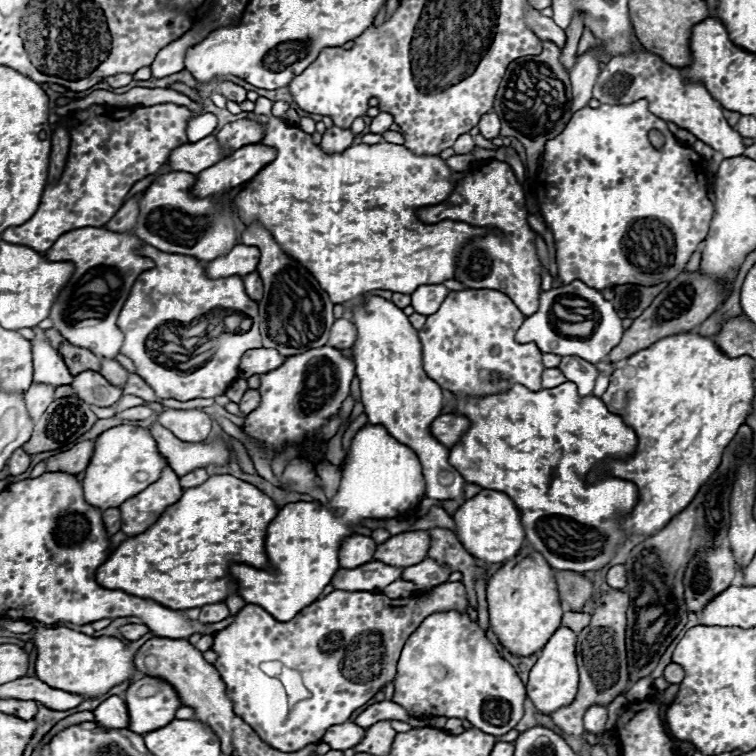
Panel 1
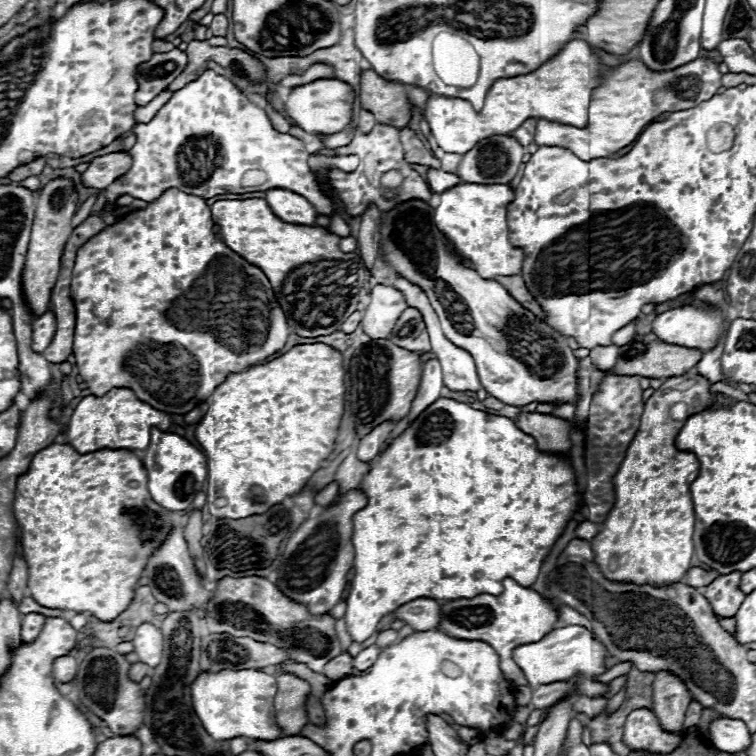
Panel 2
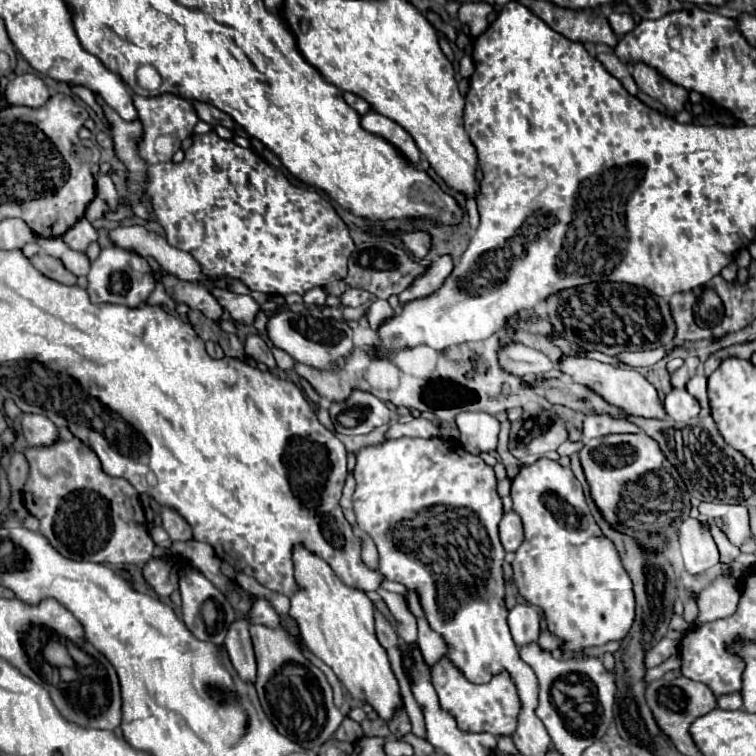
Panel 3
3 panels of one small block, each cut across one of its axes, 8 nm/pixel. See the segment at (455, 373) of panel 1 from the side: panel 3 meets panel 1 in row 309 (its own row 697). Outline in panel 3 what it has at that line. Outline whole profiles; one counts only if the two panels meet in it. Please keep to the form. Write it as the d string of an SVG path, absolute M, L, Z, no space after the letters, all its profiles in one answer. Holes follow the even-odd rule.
M442 658L438 664L432 666L432 682L438 692L440 704L444 710L448 710L458 726L466 732L490 732L494 736L498 734L512 734L516 728L516 716L520 710L520 700L516 694L516 686L512 684L510 676L506 672L494 676L488 684L472 684L468 682L452 664L448 658Z

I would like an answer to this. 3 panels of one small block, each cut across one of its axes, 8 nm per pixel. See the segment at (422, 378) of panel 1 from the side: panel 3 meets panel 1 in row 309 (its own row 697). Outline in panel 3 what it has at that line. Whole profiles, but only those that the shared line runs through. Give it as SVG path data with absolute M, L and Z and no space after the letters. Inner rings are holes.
M302 544L292 548L292 560L298 592L290 598L290 616L296 620L304 644L334 670L354 700L372 704L380 718L390 720L402 698L386 650L376 640L374 604L358 588L342 584L342 580L334 576L330 564L320 556L314 556L314 552L306 550Z

